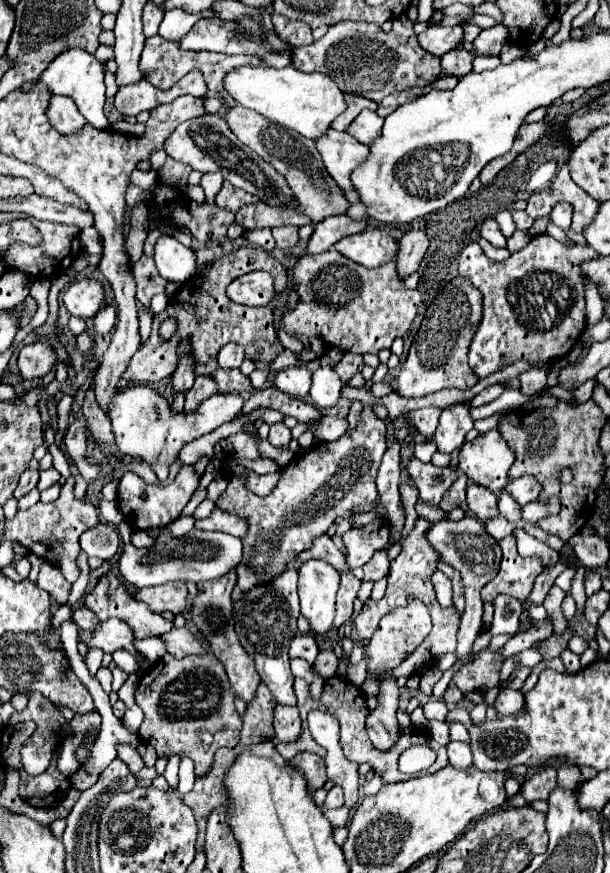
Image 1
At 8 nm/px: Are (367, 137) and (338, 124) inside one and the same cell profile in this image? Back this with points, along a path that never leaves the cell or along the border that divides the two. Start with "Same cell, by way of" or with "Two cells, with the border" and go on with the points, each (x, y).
Two cells, with the border (346, 131), (352, 120), (362, 110), (376, 111)

